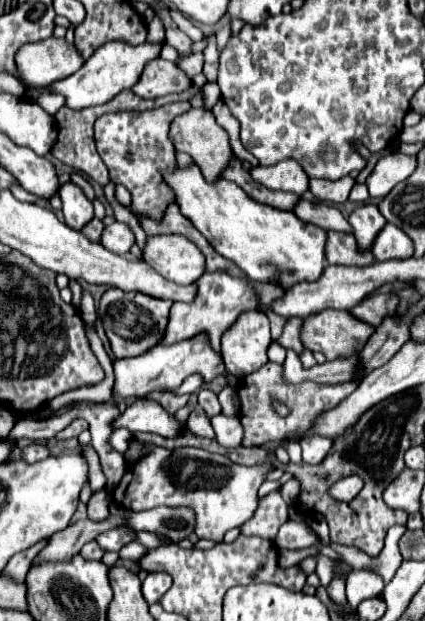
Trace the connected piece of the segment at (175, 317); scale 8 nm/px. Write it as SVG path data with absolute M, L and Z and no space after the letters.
M221 272L203 274L199 278L197 286L199 286L199 294L193 302L189 302L189 304L175 302L173 304L171 314L169 314L169 322L167 322L167 334L163 334L161 344L171 346L171 344L177 344L181 340L193 338L197 334L207 334L209 342L211 342L211 348L219 354L221 352L221 346L219 346L221 334L227 330L227 326L231 326L241 312L257 308L255 292L247 282L243 282L239 278L231 278L231 276L221 274Z

